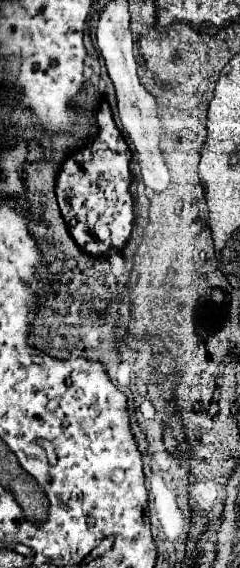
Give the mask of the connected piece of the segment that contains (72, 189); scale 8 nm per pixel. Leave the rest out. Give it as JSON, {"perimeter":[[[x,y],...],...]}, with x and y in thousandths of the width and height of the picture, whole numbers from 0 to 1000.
{"perimeter":[[[446,178],[421,181],[404,199],[413,238],[396,248],[363,252],[329,269],[271,280],[238,308],[238,350],[279,396],[296,396],[296,417],[346,445],[421,456],[446,452],[463,438],[496,442],[529,431],[546,417],[546,400],[563,396],[554,347],[546,347],[546,266],[488,227]]]}

